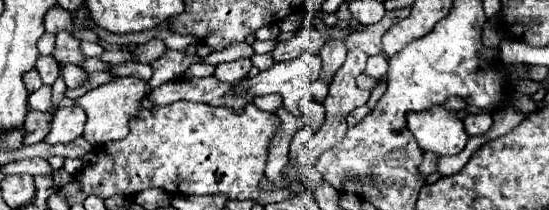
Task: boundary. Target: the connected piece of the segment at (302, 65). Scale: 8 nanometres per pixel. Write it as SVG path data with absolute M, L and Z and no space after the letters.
M301 54L297 60L275 64L255 78L243 78L233 84L233 94L279 94L285 108L295 108L299 98L309 94L309 86L319 78L321 58L317 54Z

